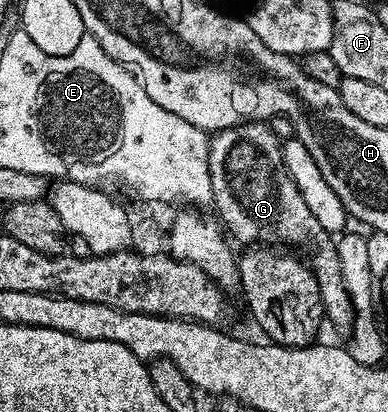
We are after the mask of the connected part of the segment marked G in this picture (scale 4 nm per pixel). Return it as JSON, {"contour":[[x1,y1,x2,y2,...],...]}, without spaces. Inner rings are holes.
{"contour":[[244,121,211,134,208,166,215,216,233,238,236,236,240,241,248,241,244,243,283,243,312,253,310,268,318,279,325,318,338,328,347,330,353,323,353,307,343,281,337,242,306,207,298,187,282,168,281,146,282,141,272,134,267,124,258,121]]}

